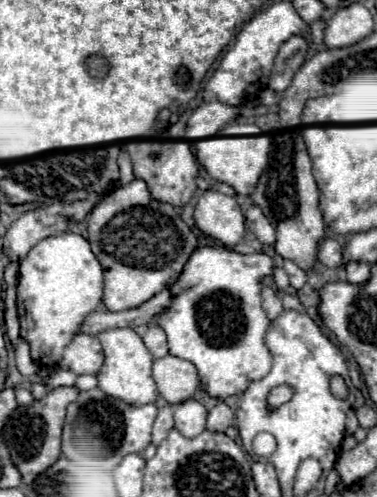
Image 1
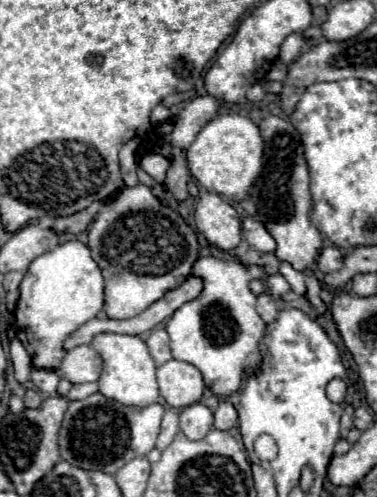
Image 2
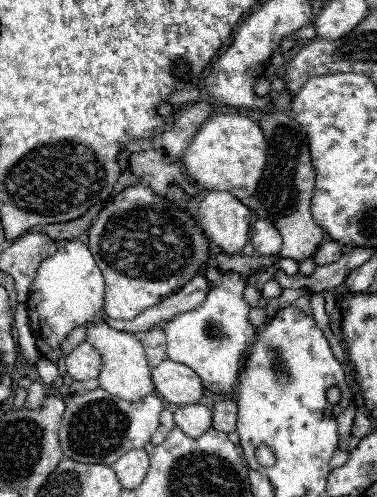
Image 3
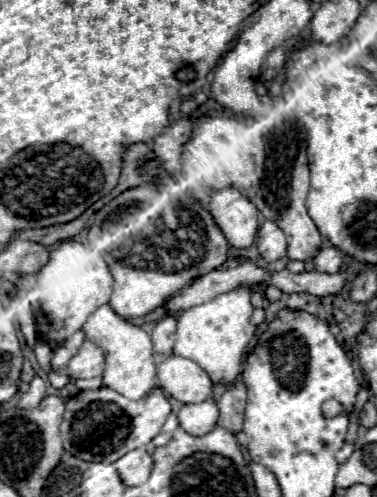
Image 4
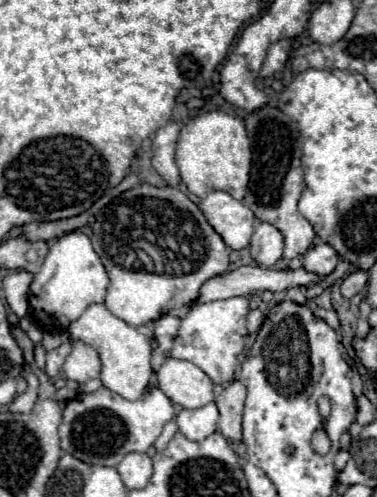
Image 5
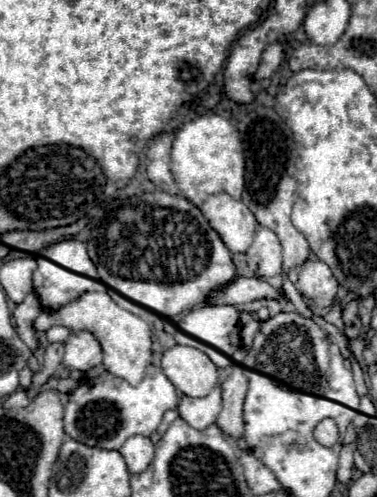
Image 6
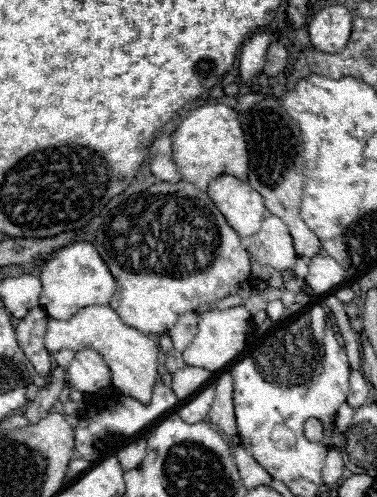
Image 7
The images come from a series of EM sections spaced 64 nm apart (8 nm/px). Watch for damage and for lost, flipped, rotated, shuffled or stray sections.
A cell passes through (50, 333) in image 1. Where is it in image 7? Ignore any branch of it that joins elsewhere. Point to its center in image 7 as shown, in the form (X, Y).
(75, 278)

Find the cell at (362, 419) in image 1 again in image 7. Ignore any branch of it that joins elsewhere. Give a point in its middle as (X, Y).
(359, 388)

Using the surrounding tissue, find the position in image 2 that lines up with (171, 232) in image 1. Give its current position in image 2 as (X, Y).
(170, 238)

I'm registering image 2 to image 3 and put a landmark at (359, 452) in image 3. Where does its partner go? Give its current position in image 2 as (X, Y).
(358, 441)

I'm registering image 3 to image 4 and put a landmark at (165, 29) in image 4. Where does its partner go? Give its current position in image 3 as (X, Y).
(164, 26)

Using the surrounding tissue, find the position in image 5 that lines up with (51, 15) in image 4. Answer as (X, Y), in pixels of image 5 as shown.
(56, 6)

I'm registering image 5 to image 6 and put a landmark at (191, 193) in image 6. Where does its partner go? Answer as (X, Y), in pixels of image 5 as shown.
(191, 188)

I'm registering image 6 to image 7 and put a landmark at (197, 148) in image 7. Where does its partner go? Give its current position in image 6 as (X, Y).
(191, 164)

